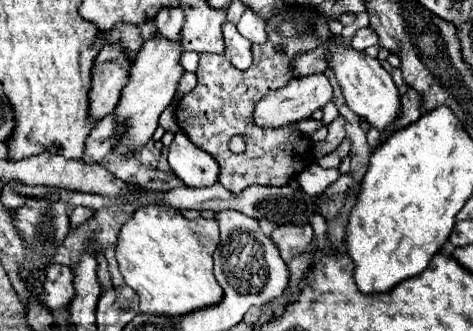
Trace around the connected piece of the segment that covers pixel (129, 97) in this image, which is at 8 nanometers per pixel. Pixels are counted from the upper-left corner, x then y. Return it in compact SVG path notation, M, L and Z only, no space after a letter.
M156 32L152 36L152 40L146 40L144 46L140 48L140 52L136 54L134 66L130 70L130 82L122 90L122 98L116 106L118 120L128 122L128 130L118 142L118 150L122 154L126 154L130 150L136 150L144 142L148 142L152 138L154 130L158 128L158 118L168 108L168 104L174 100L178 82L184 74L184 68L180 64L182 52L184 52L184 48L182 48L180 38L170 40L170 38Z

